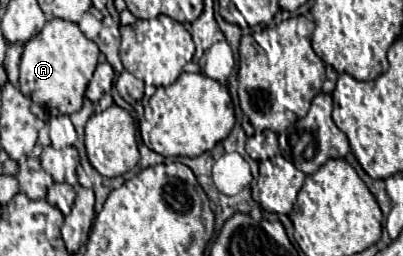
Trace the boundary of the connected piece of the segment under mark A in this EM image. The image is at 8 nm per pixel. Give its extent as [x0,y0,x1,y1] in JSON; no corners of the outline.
[19,19,99,121]

